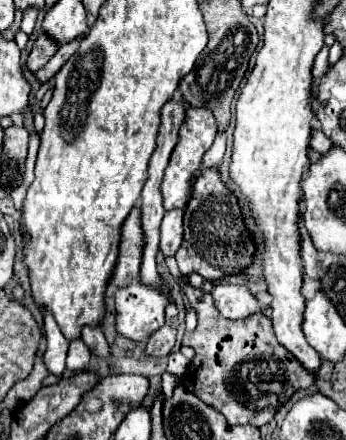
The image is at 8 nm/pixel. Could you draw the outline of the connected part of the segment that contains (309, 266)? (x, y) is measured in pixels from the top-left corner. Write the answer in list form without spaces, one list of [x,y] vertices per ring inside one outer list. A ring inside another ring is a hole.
[[[302,210],[300,211],[300,222],[299,222],[299,232],[300,232],[300,251],[303,260],[304,272],[311,278],[319,279],[319,272],[317,269],[316,254],[317,251],[312,244],[311,238],[304,226]]]

